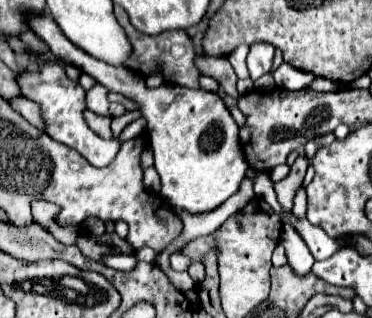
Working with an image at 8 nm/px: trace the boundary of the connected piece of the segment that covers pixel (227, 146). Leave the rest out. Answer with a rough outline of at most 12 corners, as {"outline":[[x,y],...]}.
{"outline":[[48,16],[50,52],[138,104],[162,198],[208,212],[248,162],[218,92],[148,88],[78,50]]}

